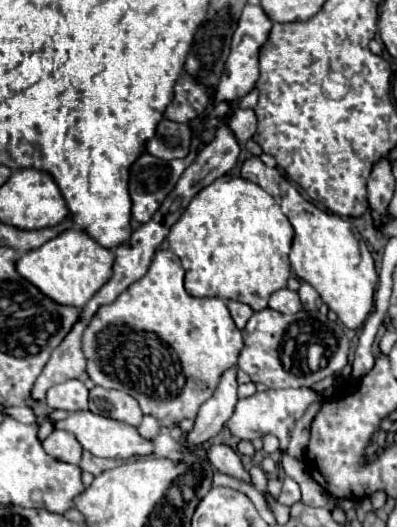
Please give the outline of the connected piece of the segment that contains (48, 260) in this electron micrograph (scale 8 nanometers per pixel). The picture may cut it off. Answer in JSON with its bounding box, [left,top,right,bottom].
[17,229,115,307]

